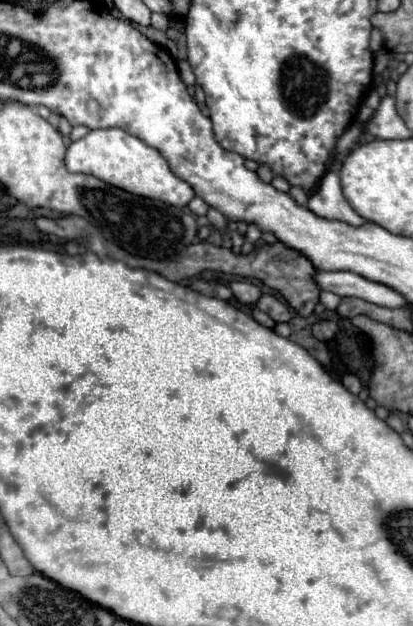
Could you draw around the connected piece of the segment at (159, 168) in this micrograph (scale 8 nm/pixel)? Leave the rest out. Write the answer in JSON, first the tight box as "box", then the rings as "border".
{"box":[65,129,195,207],"border":[[[95,129],[89,131],[85,137],[71,141],[65,153],[65,167],[71,173],[89,173],[113,187],[119,187],[139,197],[157,199],[173,207],[185,207],[195,195],[185,181],[169,171],[167,161],[157,149],[149,147],[139,137],[123,129]]]}

